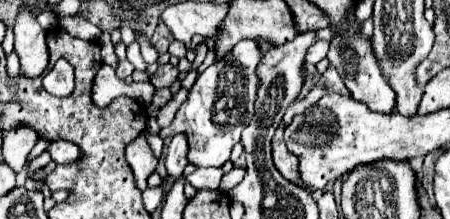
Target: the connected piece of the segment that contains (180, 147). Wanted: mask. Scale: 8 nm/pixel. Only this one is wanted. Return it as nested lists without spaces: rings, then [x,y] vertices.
[[[184,132],[176,134],[170,142],[168,156],[166,156],[166,170],[170,176],[182,176],[184,168],[188,164],[188,138]]]

